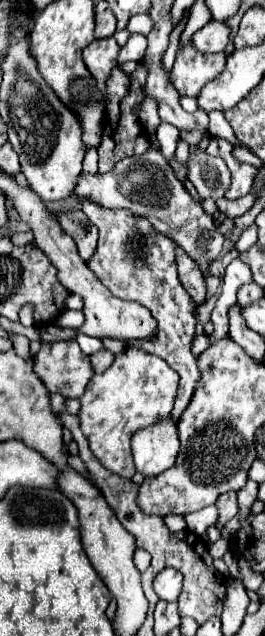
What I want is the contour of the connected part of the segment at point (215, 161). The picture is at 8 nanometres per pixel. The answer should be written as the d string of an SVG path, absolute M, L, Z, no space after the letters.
M191 146L187 168L187 178L191 180L201 198L211 198L217 202L225 196L225 190L231 184L231 174L221 158L209 156L207 152L199 152L197 146Z

